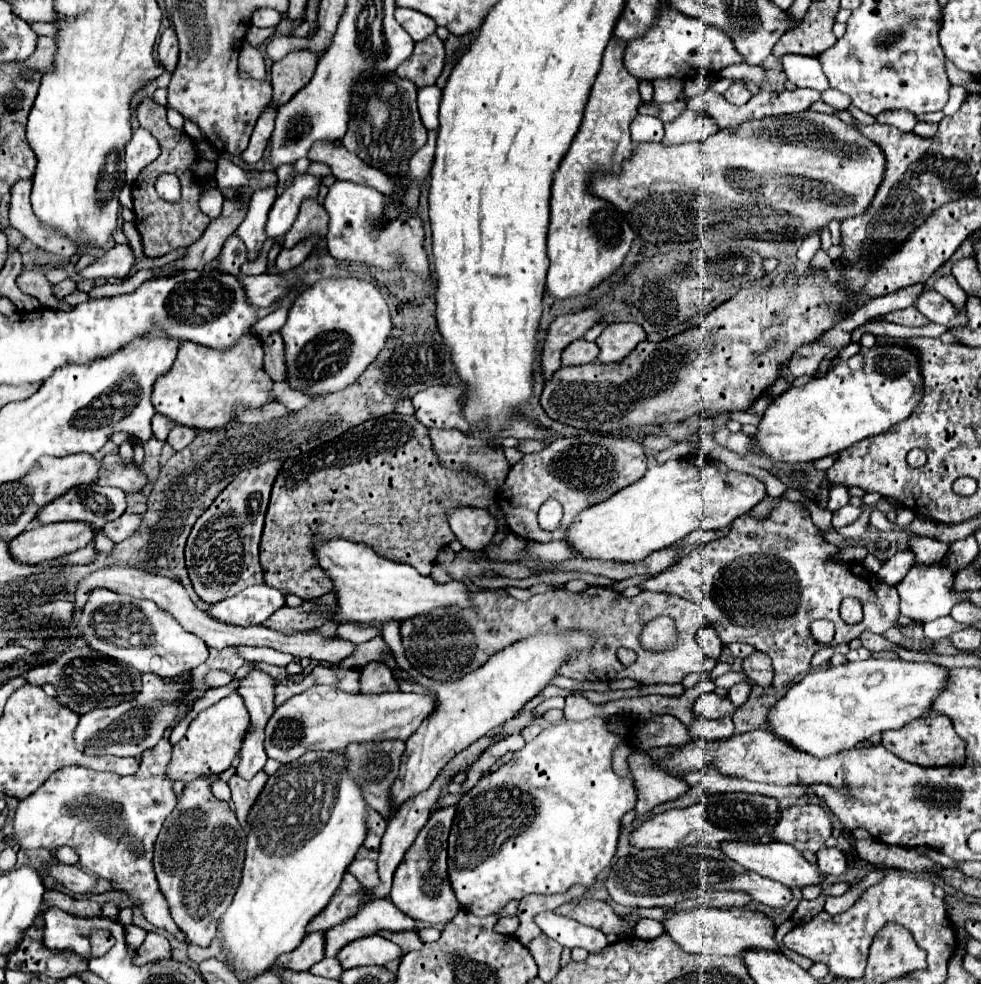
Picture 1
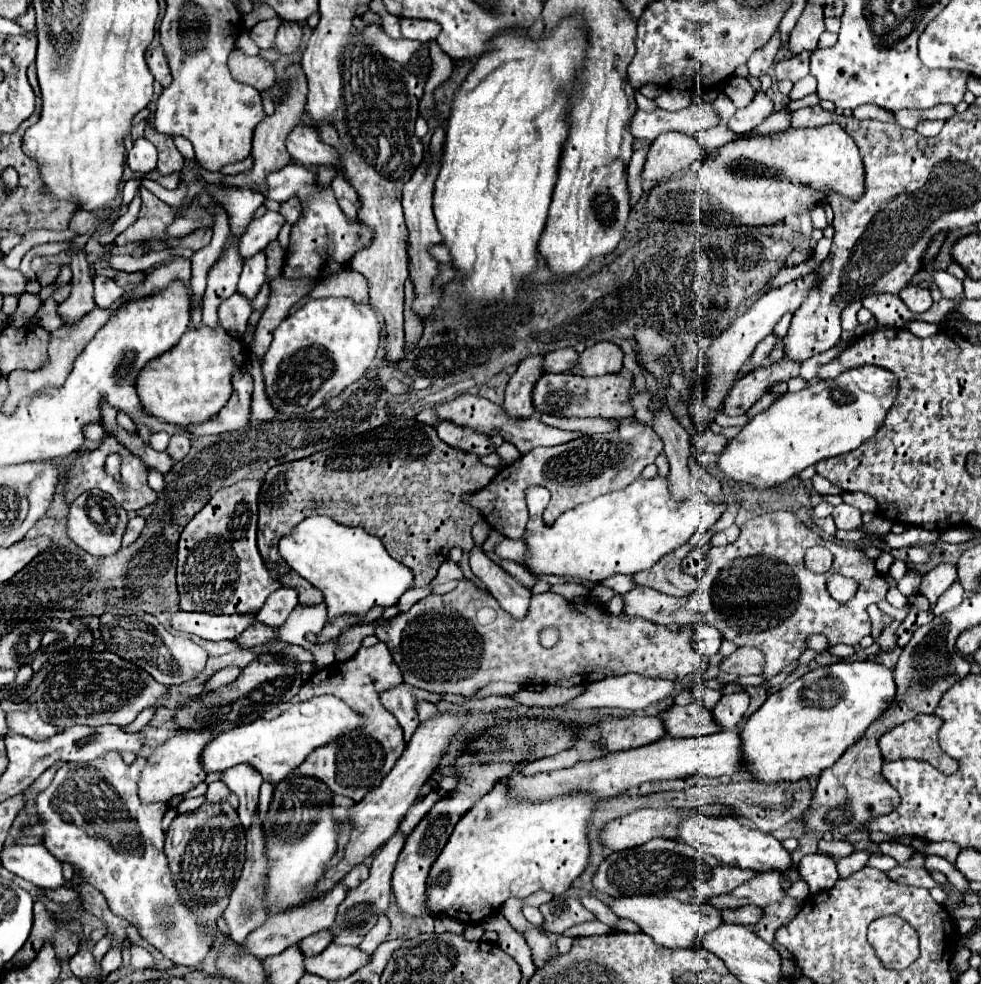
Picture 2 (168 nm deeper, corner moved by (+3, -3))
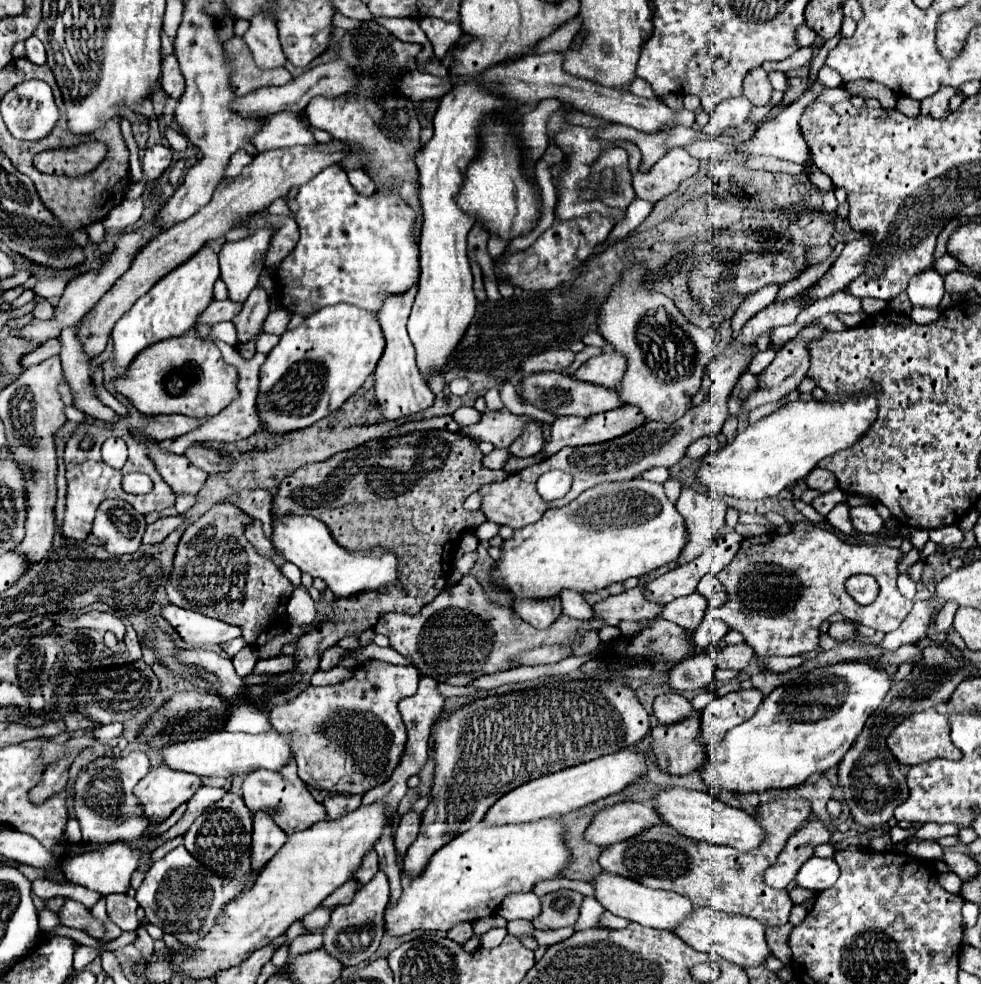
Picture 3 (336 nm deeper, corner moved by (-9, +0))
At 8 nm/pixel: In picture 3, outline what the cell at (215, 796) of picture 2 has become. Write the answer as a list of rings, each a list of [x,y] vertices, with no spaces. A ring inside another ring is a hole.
[[[202,786],[202,788],[190,798],[188,808],[186,808],[184,816],[178,820],[178,824],[172,826],[172,828],[164,834],[166,840],[176,838],[178,834],[184,834],[184,832],[190,828],[190,824],[204,812],[204,808],[208,808],[210,804],[214,804],[216,800],[220,800],[220,798],[224,796],[224,792],[226,792],[224,788],[206,788],[206,786]]]

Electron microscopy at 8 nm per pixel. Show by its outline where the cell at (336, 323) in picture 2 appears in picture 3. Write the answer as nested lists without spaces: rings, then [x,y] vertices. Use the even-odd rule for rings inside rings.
[[[344,302],[314,312],[298,328],[284,332],[260,366],[256,410],[262,430],[288,434],[338,410],[374,372],[382,352],[384,334],[376,314]]]

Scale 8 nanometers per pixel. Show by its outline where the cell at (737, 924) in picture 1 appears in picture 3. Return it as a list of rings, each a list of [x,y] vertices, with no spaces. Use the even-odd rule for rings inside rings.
[[[600,872],[592,880],[592,886],[594,886],[594,892],[596,892],[596,900],[604,906],[604,910],[614,912],[620,918],[628,918],[632,922],[638,922],[638,924],[650,926],[650,928],[658,928],[658,930],[676,928],[676,924],[680,924],[680,920],[684,920],[684,916],[688,916],[696,908],[688,898],[684,898],[676,892],[654,890],[654,888],[648,888],[648,886],[636,882],[636,880],[616,876],[616,874],[610,874],[610,872]]]

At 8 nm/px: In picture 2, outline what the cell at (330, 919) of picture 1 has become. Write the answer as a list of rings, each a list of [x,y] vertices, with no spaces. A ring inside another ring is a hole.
[[[336,883],[326,895],[322,895],[318,899],[312,899],[312,901],[304,903],[302,907],[290,909],[288,913],[280,913],[274,919],[272,917],[266,919],[266,923],[262,927],[258,927],[256,931],[252,931],[248,935],[248,939],[244,941],[244,947],[248,947],[248,951],[252,951],[252,955],[256,955],[258,959],[266,959],[270,955],[282,953],[286,947],[290,947],[294,943],[300,943],[304,937],[314,935],[322,929],[330,929],[334,919],[336,919],[336,909],[344,901],[344,897],[346,897],[346,887],[342,883]]]

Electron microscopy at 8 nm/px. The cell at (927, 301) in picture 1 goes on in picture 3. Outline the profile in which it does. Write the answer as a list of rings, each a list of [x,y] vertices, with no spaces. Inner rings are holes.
[[[934,268],[922,270],[920,274],[912,276],[906,288],[912,306],[936,308],[944,296],[944,276],[940,276]]]

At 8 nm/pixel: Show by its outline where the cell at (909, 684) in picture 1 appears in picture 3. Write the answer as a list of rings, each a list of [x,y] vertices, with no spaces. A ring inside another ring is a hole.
[[[852,662],[852,664],[832,664],[832,666],[826,666],[826,668],[816,668],[816,670],[804,674],[804,676],[800,676],[800,678],[796,678],[796,680],[790,680],[790,682],[786,680],[784,684],[780,684],[776,690],[772,690],[772,692],[760,702],[756,714],[754,714],[750,720],[746,720],[744,724],[740,724],[740,726],[728,730],[722,742],[718,742],[718,744],[708,744],[708,746],[706,746],[706,756],[708,756],[708,758],[706,758],[706,764],[704,764],[704,768],[700,770],[700,774],[702,774],[704,784],[708,786],[708,792],[710,792],[712,796],[716,796],[718,792],[722,792],[722,794],[724,794],[724,792],[730,792],[730,794],[736,794],[736,792],[738,792],[738,794],[742,794],[742,792],[788,790],[788,788],[802,786],[804,780],[806,780],[808,776],[812,776],[812,774],[824,774],[826,770],[830,770],[832,766],[836,766],[836,764],[844,758],[844,754],[850,750],[850,746],[854,744],[854,740],[856,740],[858,734],[862,732],[864,722],[870,718],[870,712],[874,712],[874,710],[880,706],[880,702],[882,702],[882,698],[886,696],[888,690],[890,690],[890,676],[888,676],[882,668],[872,668],[872,666],[860,664],[860,662]]]

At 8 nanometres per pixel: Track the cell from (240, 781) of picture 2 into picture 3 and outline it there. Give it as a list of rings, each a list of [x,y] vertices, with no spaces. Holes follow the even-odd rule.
[[[258,812],[254,816],[254,834],[252,834],[252,870],[264,868],[274,854],[284,846],[286,834],[272,824],[272,818],[264,812]]]

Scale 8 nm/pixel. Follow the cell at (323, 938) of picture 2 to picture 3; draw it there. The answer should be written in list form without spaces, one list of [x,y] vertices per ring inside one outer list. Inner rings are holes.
[[[314,932],[314,934],[298,936],[296,940],[292,940],[288,944],[288,952],[290,952],[290,956],[298,956],[298,954],[304,954],[304,952],[318,950],[320,944],[322,944],[322,934],[320,932]]]

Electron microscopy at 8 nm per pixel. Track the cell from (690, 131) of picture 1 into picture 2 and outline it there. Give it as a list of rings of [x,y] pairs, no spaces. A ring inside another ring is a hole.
[[[680,131],[662,133],[652,141],[652,147],[646,157],[646,165],[642,171],[644,187],[652,187],[656,181],[684,169],[702,155],[704,149],[694,135]]]

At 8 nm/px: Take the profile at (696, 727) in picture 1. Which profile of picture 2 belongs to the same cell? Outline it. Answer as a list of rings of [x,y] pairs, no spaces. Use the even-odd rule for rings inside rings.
[[[696,701],[686,707],[672,705],[662,713],[662,719],[670,737],[702,737],[720,731],[720,725],[712,719],[712,713]]]

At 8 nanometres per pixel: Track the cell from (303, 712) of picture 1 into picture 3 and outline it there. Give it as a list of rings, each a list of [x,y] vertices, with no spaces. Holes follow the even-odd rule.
[[[276,730],[266,734],[240,734],[240,732],[214,732],[210,736],[180,742],[162,748],[160,762],[172,770],[190,772],[196,776],[234,776],[234,774],[248,774],[256,768],[280,770],[292,758],[290,740],[286,734],[278,734]]]

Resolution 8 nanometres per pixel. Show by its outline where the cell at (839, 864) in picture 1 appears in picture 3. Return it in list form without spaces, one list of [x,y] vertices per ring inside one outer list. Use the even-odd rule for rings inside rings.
[[[812,856],[796,872],[794,886],[806,888],[812,892],[822,892],[838,880],[838,874],[840,874],[840,870],[836,868],[836,862],[832,858]]]

